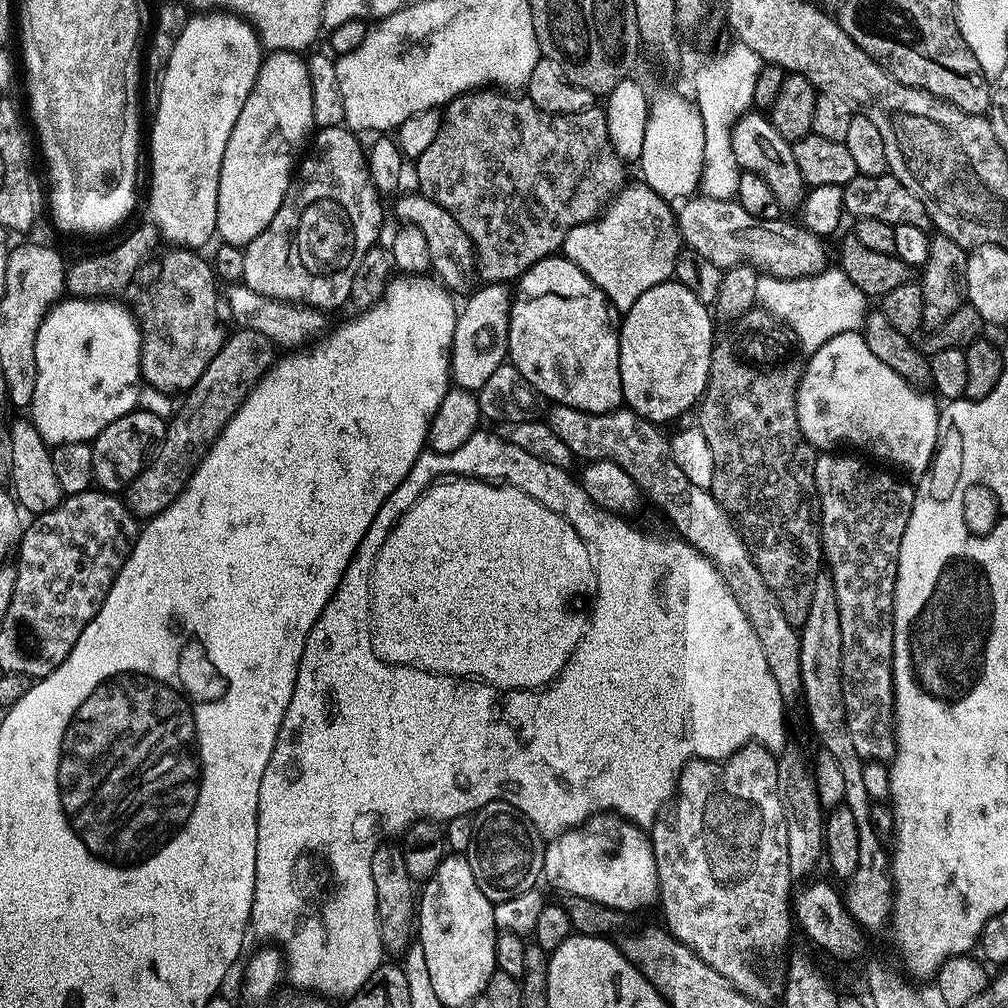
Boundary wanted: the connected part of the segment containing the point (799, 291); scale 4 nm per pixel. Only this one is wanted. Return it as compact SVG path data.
M836 266L829 267L827 270L817 274L817 276L803 276L797 280L787 280L786 278L760 274L758 275L756 302L761 309L765 308L763 311L769 317L779 320L785 328L789 328L796 338L796 343L808 354L819 350L826 342L830 342L830 338L838 338L838 334L860 332L863 329L865 320L868 319L870 311L869 297L865 296L864 292L854 282L850 282L848 275L840 271L839 267Z

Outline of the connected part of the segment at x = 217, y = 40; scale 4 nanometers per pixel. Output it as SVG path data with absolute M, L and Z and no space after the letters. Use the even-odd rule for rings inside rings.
M196 14L182 30L159 79L160 101L152 120L152 193L148 196L148 212L151 223L160 231L161 241L200 250L211 236L217 235L222 154L226 154L230 130L234 130L234 122L238 122L238 114L242 114L242 106L246 106L246 98L258 78L261 59L262 45L255 28L235 14Z

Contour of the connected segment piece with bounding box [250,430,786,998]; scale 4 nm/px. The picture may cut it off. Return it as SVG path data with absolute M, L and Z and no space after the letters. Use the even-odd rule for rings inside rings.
M477 430L473 433L472 437L462 446L458 447L458 450L454 450L453 453L436 453L431 450L421 452L419 458L414 462L410 474L406 474L404 481L388 495L386 502L378 510L374 522L370 522L370 526L366 530L366 534L354 554L354 558L350 562L350 566L346 566L346 574L342 574L342 582L337 586L336 593L330 598L330 602L326 602L326 606L322 610L318 622L314 622L310 634L306 638L306 646L302 650L302 658L298 662L298 674L294 682L294 694L290 698L290 706L284 715L284 723L281 724L278 730L278 738L274 742L274 750L270 754L270 762L266 766L266 774L262 774L262 786L258 786L256 885L254 886L254 902L252 903L252 919L250 921L251 931L253 933L257 932L257 934L264 939L264 942L275 946L282 953L282 960L286 965L287 979L289 976L289 978L293 980L289 981L291 981L297 989L317 993L325 998L333 998L332 996L347 998L356 993L366 982L366 978L370 978L370 974L374 974L374 970L380 967L382 961L385 959L386 953L384 951L384 944L380 941L380 923L376 917L374 870L372 869L374 850L385 843L386 838L396 838L407 832L409 826L411 826L415 820L447 822L455 816L475 814L482 806L486 806L495 800L505 800L515 806L519 812L523 812L526 819L529 820L529 822L538 829L540 835L545 838L555 838L569 828L583 824L589 816L594 816L606 811L615 812L617 815L623 816L635 824L651 826L656 823L658 817L661 815L660 807L662 807L664 803L665 807L665 805L673 799L676 790L676 781L680 779L680 772L684 769L688 761L697 758L726 760L733 752L738 751L739 748L746 747L747 744L753 743L755 740L763 742L774 754L779 753L781 749L785 747L784 711L786 711L786 705L782 694L778 690L778 682L774 682L774 674L770 674L770 666L766 666L766 654L762 654L762 646L758 643L758 634L754 634L750 622L746 622L746 614L742 614L742 606L738 606L734 594L730 594L726 582L721 580L720 575L716 573L716 567L694 546L690 546L682 539L673 538L673 540L664 541L658 540L654 536L643 536L638 529L631 528L631 526L624 521L627 519L625 519L623 515L613 514L607 512L605 508L598 507L586 494L584 487L573 479L573 477L571 480L562 469L551 468L548 464L550 463L547 459L540 459L535 457L534 454L527 453L526 450L522 450L512 444L511 440L505 438L503 435L502 437L491 436L490 433L483 432L483 430ZM440 470L466 470L466 472L470 472L470 478L493 478L495 484L492 486L486 486L485 484L444 484L444 488L432 488L432 492L428 492L428 496L424 496L424 500L420 500L420 504L416 504L416 508L412 508L412 512L408 512L408 516L404 516L404 524L396 526L394 518L396 518L396 504L398 504L398 500L414 498L414 496L418 494L418 490L428 482L428 478L430 478L432 474L438 474ZM536 472L540 472L540 496L538 496L538 498L533 495L534 489L537 487ZM503 480L509 480L510 482L514 482L514 484L518 484L522 490L526 490L526 495L520 496L520 492L501 490L500 484L496 482ZM542 506L550 506L550 508L556 508L558 512L568 514L570 520L572 520L572 522L576 524L576 528L580 530L580 534L590 542L592 560L594 560L596 570L598 570L598 572L596 572L596 582L598 582L598 590L600 590L600 600L598 600L598 608L596 608L596 614L594 614L594 620L592 620L590 634L586 634L588 608L591 606L588 598L588 557L582 552L580 540L573 535L571 528L561 523L561 521L557 519L557 516L552 516L551 512L546 512ZM540 680L546 680L546 682L538 688L538 692L536 692L534 696L530 696L528 692L520 692L518 688L508 688L508 686L506 686L506 684L540 684Z

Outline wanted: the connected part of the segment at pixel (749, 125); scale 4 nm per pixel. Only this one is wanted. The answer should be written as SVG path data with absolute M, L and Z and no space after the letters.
M749 110L737 122L732 131L732 145L737 165L745 172L758 174L758 178L766 178L766 186L774 190L774 198L778 198L781 209L799 209L803 205L806 185L798 162L794 162L792 144L774 130L771 119L763 111Z

